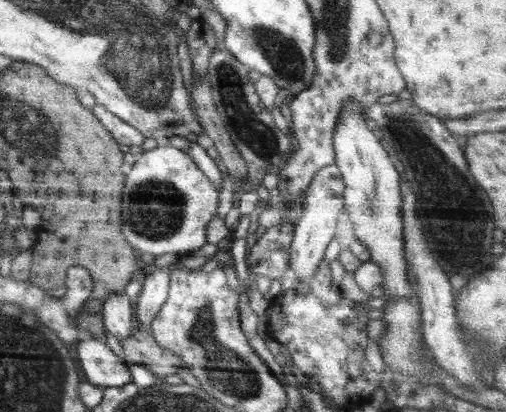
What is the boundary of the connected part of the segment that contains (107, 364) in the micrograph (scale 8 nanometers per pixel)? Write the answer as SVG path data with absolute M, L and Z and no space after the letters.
M81 335L76 343L79 368L89 383L113 387L132 381L126 360L119 358L103 340Z

